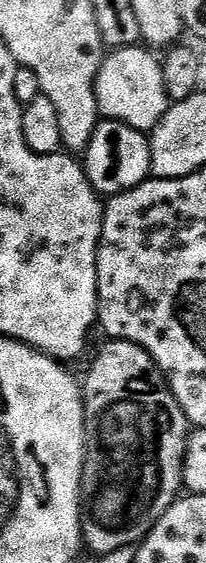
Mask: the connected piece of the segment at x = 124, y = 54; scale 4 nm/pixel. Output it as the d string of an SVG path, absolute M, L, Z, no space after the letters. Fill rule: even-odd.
M140 45L122 46L106 53L95 80L95 96L102 119L122 122L136 130L149 132L159 124L171 103L163 88L163 72L159 58L153 55L156 53L152 49L141 49Z

